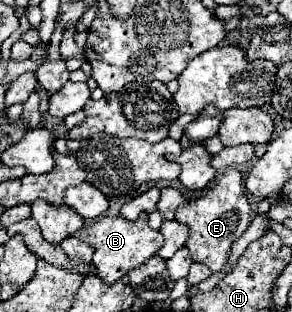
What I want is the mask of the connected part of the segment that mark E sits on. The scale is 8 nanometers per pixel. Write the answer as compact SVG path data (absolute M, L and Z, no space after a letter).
M227 168L219 182L205 192L205 196L193 198L185 206L177 208L175 220L179 224L189 226L189 238L185 246L189 248L193 262L201 262L209 266L213 272L221 270L227 262L233 242L241 238L241 234L247 230L251 222L251 204L247 198L241 172L235 168Z

